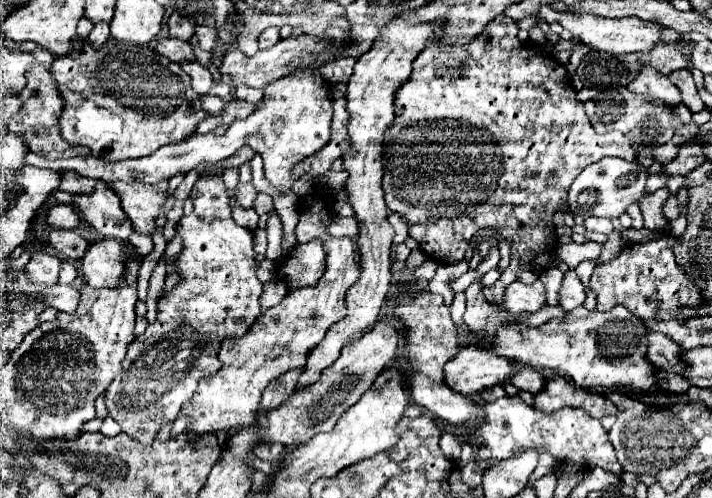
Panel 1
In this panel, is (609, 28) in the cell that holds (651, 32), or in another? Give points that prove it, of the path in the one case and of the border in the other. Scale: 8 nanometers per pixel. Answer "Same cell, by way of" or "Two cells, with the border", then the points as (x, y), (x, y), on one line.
Same cell, by way of (630, 33)

